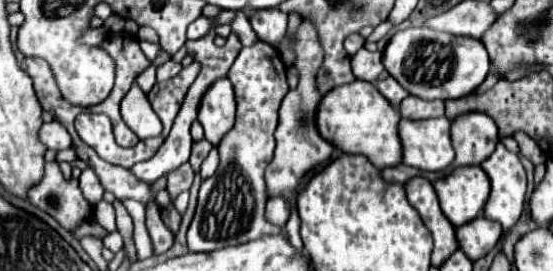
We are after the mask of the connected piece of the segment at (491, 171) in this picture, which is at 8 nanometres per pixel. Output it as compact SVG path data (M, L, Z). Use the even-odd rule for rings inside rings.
M502 142L496 144L496 150L492 152L492 156L488 156L482 164L480 164L488 178L490 178L490 184L492 184L492 192L490 192L490 198L484 206L484 216L490 218L490 220L496 220L502 224L504 230L508 230L522 214L522 206L524 206L524 196L526 196L526 172L524 172L524 166L518 158L518 154L510 152Z

